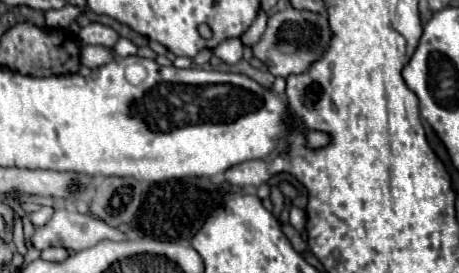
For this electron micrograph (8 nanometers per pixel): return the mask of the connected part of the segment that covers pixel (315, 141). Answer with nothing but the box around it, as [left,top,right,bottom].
[303,131,331,149]

